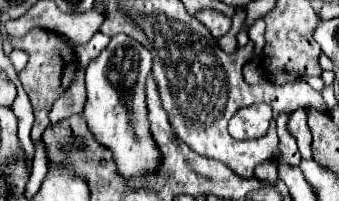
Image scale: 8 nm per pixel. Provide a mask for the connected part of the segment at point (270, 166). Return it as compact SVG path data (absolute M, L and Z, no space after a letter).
M265 161L255 168L254 176L260 180L275 181L278 177L277 162Z

